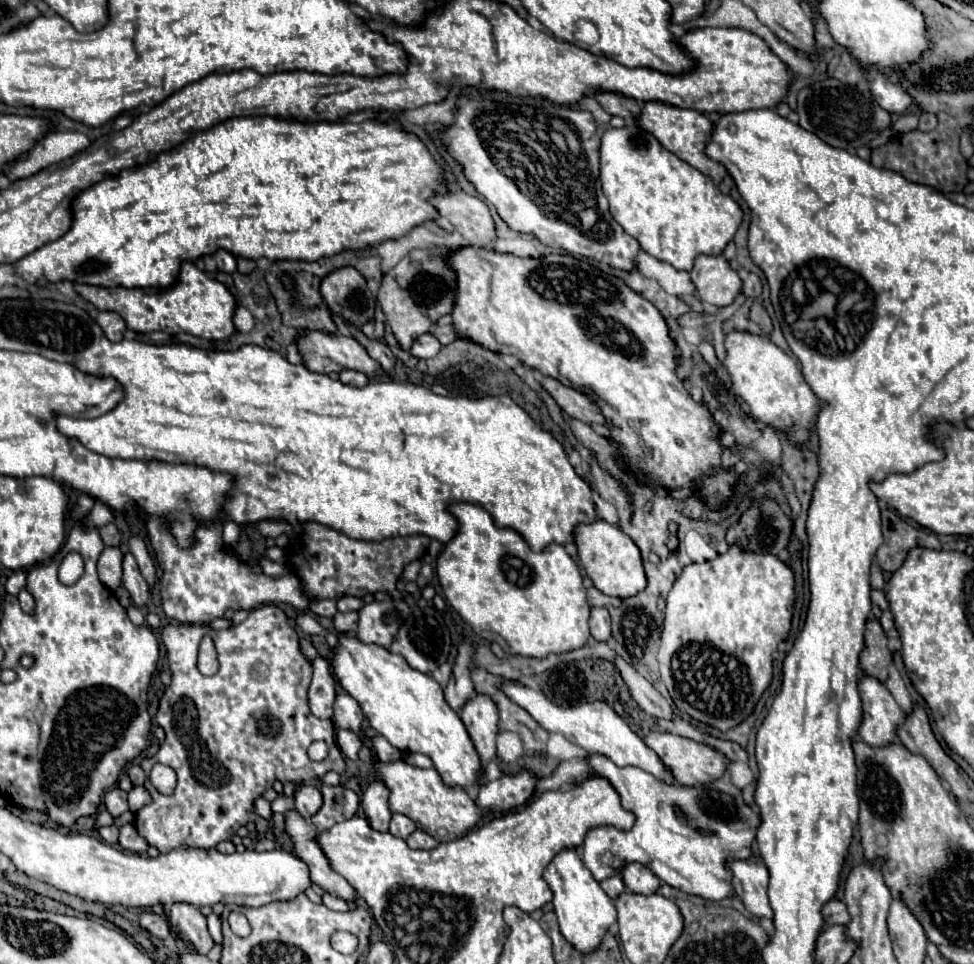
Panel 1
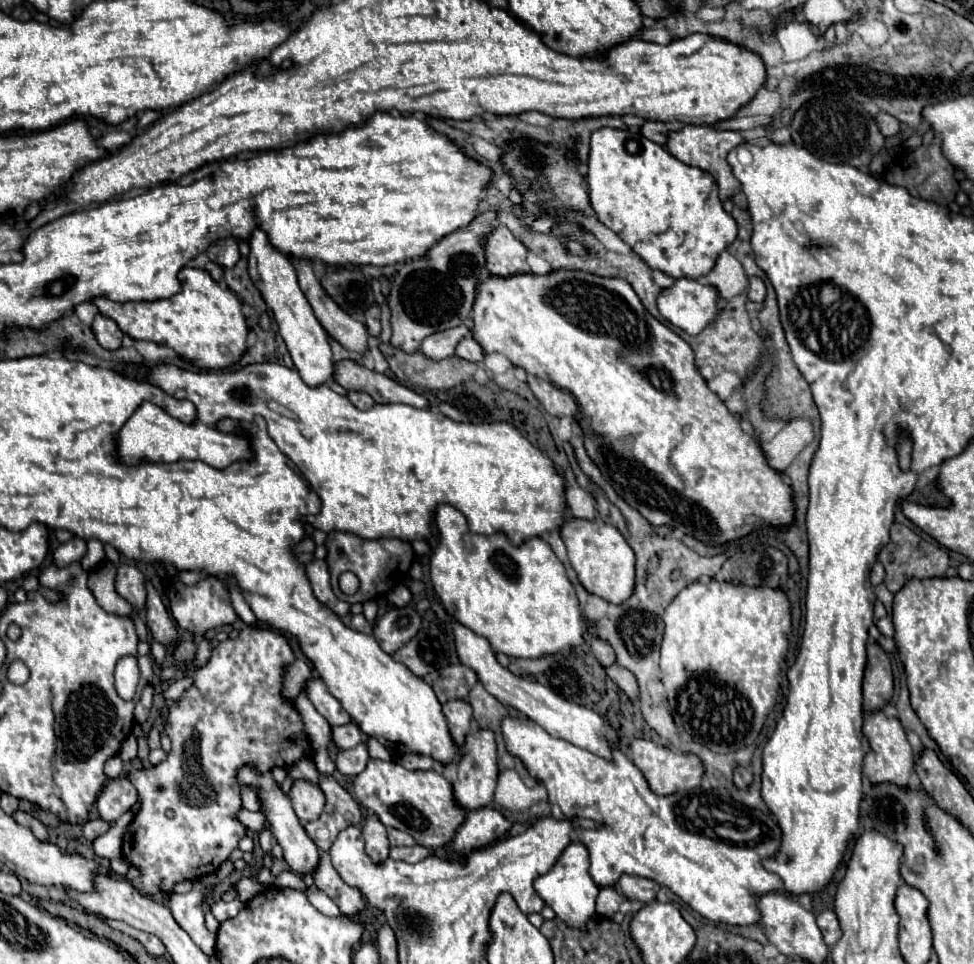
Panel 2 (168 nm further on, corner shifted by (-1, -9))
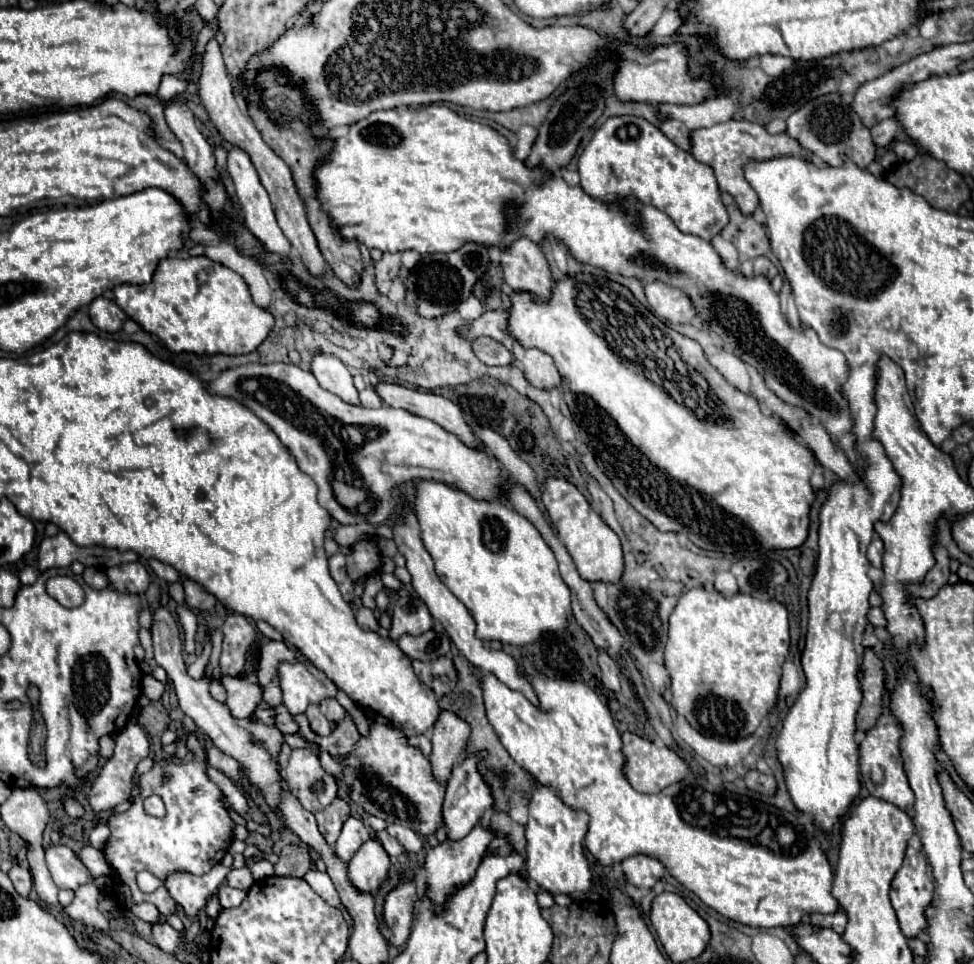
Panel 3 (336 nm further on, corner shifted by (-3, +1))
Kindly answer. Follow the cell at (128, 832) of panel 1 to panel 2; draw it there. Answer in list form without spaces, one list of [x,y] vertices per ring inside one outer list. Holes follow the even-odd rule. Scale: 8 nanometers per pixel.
[[[119,857],[119,859],[113,859],[113,861],[111,861],[109,875],[113,875],[113,877],[125,877],[125,875],[127,875],[127,871],[129,871],[129,865],[127,865],[127,861],[125,861],[123,857]]]

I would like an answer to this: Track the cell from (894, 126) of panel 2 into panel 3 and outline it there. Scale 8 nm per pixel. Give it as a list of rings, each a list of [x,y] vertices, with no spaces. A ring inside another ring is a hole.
[[[895,117],[883,119],[883,121],[875,123],[875,125],[871,127],[871,135],[873,135],[873,139],[875,139],[875,145],[887,147],[887,145],[895,139],[897,129],[899,129],[899,121],[897,121]]]

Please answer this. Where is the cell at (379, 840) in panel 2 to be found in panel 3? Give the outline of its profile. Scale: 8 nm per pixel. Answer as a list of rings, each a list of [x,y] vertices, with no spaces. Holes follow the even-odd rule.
[[[373,837],[361,845],[347,865],[351,883],[355,883],[355,887],[361,891],[375,891],[387,877],[389,855],[385,853],[381,841]]]

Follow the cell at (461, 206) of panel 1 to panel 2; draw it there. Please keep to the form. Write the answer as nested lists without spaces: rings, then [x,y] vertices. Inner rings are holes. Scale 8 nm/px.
[[[497,227],[487,237],[487,271],[495,277],[513,277],[521,273],[531,273],[527,265],[529,249],[513,237],[507,227]]]

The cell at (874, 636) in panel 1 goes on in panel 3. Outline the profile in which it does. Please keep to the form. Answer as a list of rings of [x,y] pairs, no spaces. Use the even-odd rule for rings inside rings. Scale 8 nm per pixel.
[[[871,647],[865,649],[865,659],[857,677],[863,691],[863,703],[857,713],[857,727],[867,731],[877,723],[885,695],[885,667]]]

